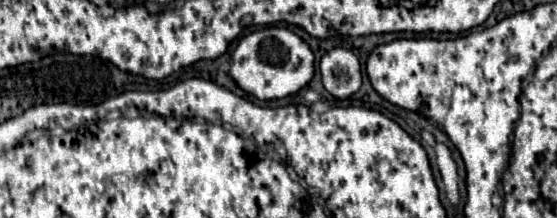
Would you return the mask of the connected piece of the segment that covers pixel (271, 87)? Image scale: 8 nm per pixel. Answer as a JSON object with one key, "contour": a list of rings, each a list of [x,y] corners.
{"contour":[[[282,26],[252,32],[240,40],[232,54],[230,76],[258,100],[278,100],[302,90],[314,76],[314,52],[292,30]]]}

